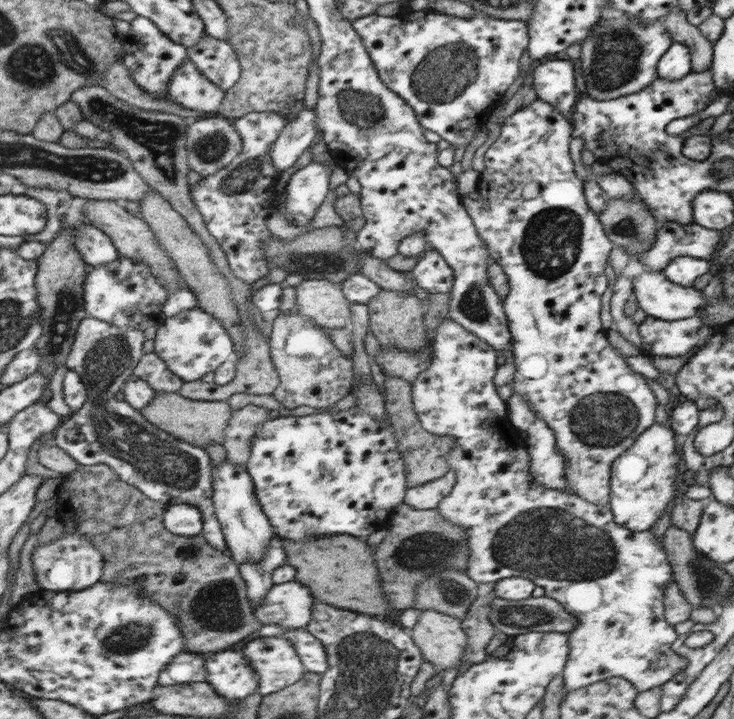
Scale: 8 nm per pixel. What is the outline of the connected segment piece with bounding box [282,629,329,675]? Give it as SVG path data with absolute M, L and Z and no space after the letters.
M291 629L282 637L294 641L294 645L296 645L302 659L305 660L306 669L309 672L322 675L329 669L328 654L325 647L322 645L322 641L318 640L310 630Z

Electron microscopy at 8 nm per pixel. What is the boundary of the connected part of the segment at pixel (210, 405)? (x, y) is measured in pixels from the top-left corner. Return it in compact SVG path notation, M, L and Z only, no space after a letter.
M159 391L152 404L141 411L148 420L158 425L162 430L200 447L212 446L212 444L224 445L226 430L230 426L230 420L234 418L234 412L236 410L230 406L228 401L192 400L180 393Z

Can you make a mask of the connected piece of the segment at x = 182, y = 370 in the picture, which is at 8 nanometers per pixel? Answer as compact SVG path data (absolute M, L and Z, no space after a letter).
M199 306L179 316L164 319L150 348L166 359L170 369L190 382L200 381L210 372L216 372L237 353L235 340L223 326L223 321Z

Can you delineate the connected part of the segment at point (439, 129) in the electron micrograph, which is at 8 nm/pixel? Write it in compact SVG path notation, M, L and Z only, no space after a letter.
M430 10L412 11L404 17L370 14L351 23L385 86L413 108L426 130L439 134L453 149L468 146L484 128L486 116L498 106L504 92L516 80L522 52L529 46L525 21L496 19L482 13L469 18Z

